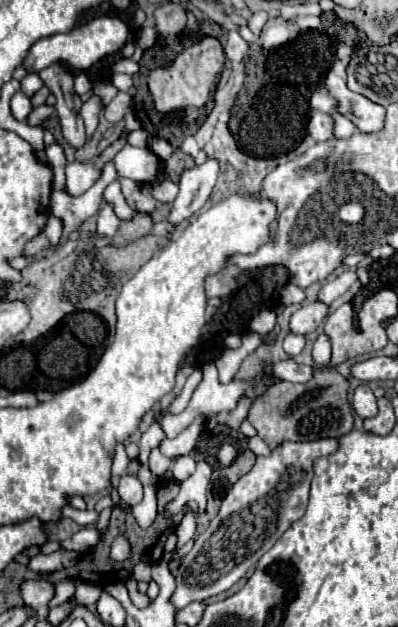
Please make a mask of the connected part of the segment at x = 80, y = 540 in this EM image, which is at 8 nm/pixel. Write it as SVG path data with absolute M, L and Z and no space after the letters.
M94 526L92 528L82 528L80 532L76 532L74 536L70 536L68 540L62 542L65 550L75 551L78 553L87 552L93 550L99 542L99 533Z

